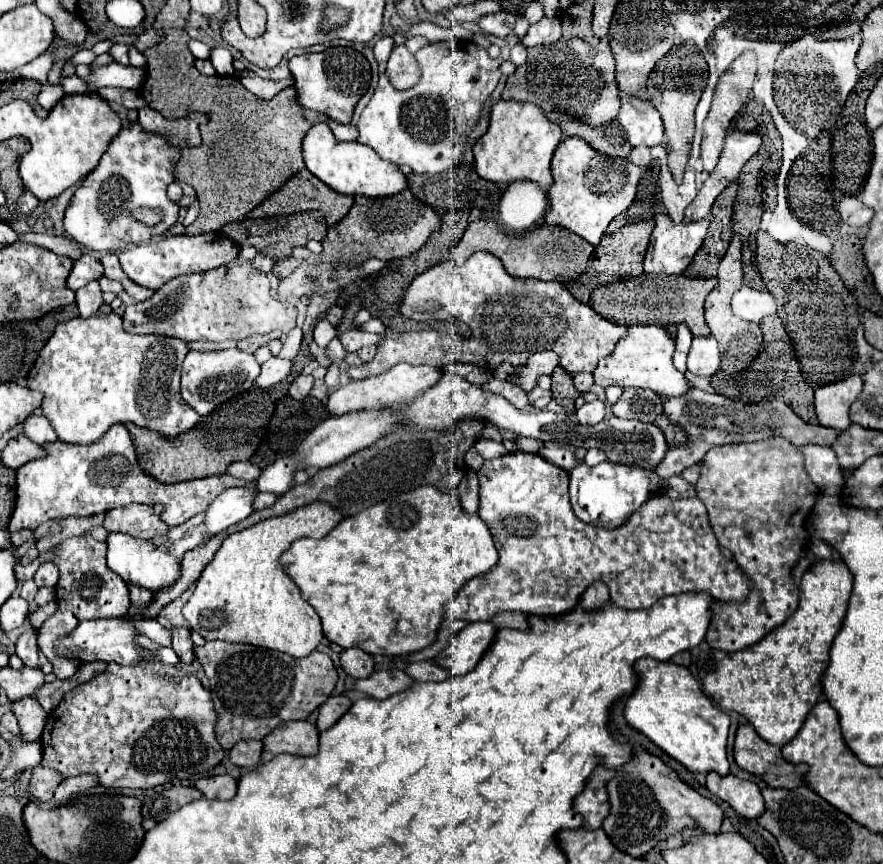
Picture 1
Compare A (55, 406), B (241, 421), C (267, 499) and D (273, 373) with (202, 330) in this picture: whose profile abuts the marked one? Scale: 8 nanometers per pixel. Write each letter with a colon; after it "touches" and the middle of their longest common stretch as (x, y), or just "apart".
A: touches (151, 333)
B: apart
C: apart
D: apart

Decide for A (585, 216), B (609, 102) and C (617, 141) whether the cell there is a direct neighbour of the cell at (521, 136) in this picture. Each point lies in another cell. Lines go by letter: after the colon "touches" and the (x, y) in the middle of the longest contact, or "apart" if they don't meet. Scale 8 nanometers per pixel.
A: touches (550, 164)
B: touches (525, 102)
C: touches (558, 125)

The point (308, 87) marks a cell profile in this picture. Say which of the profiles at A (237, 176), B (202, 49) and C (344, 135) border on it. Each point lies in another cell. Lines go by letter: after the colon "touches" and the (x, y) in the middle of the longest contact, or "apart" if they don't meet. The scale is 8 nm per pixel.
A: touches (297, 99)
B: apart
C: touches (337, 121)

